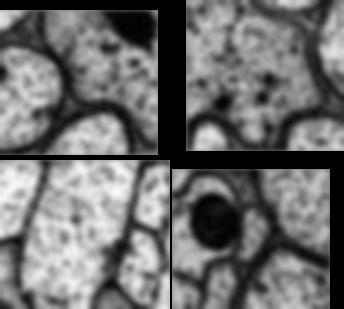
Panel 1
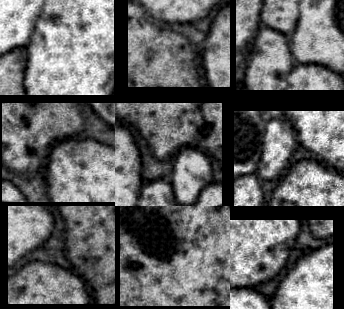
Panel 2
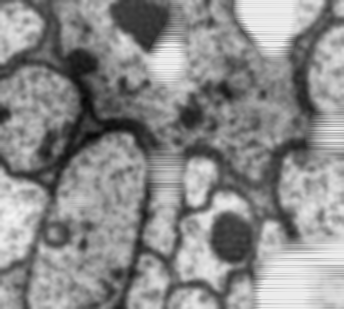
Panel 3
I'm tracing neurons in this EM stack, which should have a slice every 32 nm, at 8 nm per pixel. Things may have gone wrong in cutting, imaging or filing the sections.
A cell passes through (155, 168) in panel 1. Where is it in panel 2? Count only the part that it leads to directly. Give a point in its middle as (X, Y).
(157, 204)

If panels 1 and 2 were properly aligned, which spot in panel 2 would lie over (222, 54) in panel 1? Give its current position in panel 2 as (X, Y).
(217, 285)

